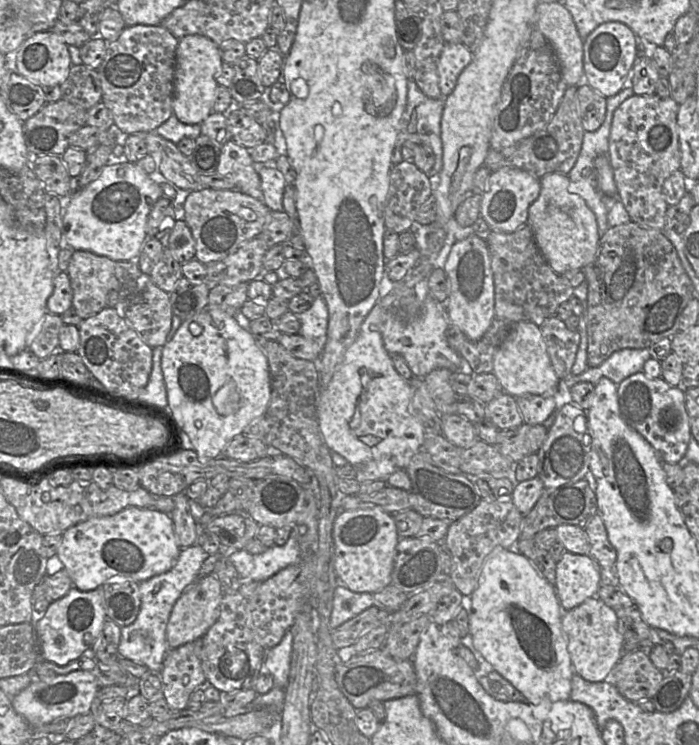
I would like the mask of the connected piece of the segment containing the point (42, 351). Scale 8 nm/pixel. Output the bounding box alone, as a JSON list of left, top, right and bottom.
[28,312,63,360]

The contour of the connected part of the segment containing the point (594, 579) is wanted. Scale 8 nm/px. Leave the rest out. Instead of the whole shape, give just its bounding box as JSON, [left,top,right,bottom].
[555,551,600,611]

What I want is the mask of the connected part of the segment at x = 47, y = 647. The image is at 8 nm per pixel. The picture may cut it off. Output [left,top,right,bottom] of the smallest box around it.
[35,586,105,666]

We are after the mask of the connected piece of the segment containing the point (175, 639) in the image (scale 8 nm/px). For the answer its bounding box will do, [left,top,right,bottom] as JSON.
[167,573,223,652]

